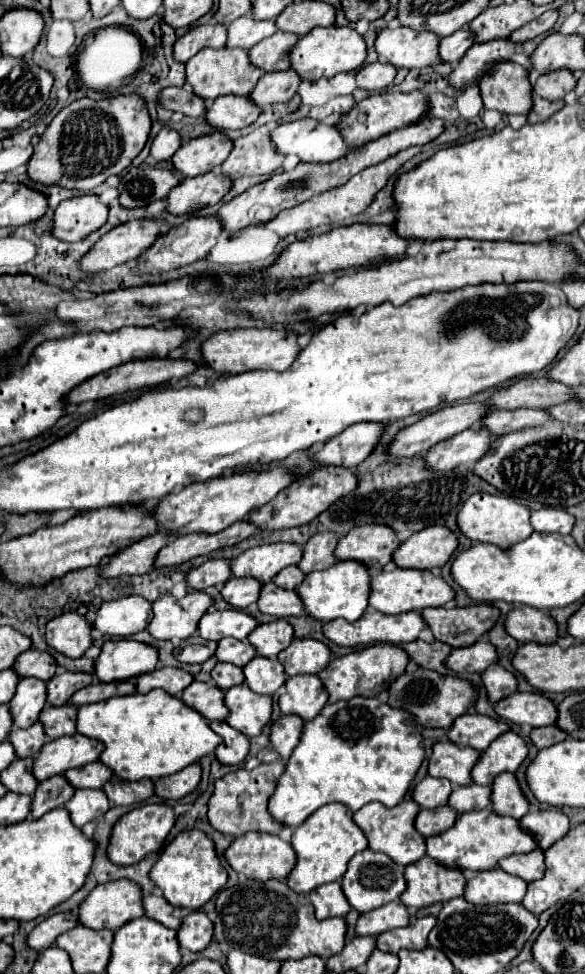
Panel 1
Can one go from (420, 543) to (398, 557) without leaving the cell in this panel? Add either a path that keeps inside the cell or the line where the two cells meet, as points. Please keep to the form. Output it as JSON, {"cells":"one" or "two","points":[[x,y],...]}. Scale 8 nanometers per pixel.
{"cells":"one","points":[[400,555]]}

